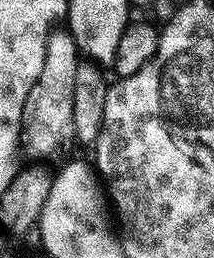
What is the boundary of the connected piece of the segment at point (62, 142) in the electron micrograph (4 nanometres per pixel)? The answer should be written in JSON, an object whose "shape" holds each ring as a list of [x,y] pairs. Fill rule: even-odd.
{"shape":[[[54,34],[47,39],[40,78],[36,78],[24,102],[20,137],[21,155],[26,155],[30,160],[50,160],[65,150],[66,143],[74,140],[73,90],[79,65],[80,53],[69,34],[62,36]]]}

